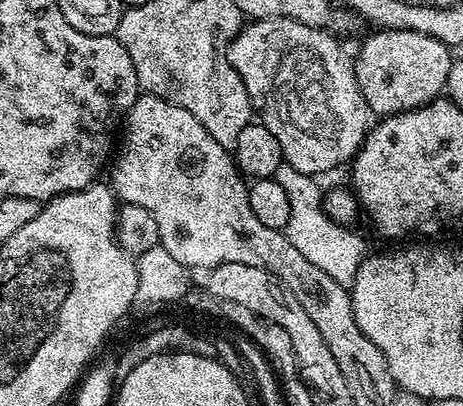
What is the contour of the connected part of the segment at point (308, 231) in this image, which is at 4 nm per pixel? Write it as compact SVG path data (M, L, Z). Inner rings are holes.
M283 164L276 168L274 178L287 193L290 205L290 219L284 231L286 237L300 250L304 260L320 268L320 272L332 276L332 280L336 280L341 286L350 287L362 263L357 244L350 242L354 238L353 232L346 230L350 228L335 222L326 213L323 193L318 192L318 186L314 183L317 181L311 175L296 172L296 168Z

